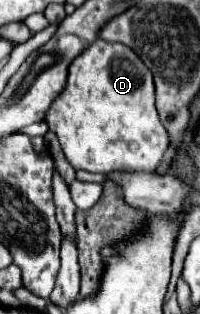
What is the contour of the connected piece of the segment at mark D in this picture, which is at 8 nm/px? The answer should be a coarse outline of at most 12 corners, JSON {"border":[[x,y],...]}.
{"border":[[97,39],[45,123],[75,169],[151,171],[153,75]]}

